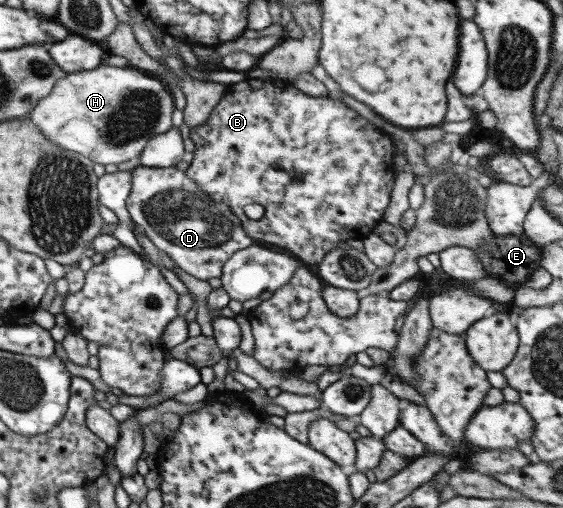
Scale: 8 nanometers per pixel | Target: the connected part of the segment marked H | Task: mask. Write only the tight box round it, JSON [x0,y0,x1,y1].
[27,62,174,169]

